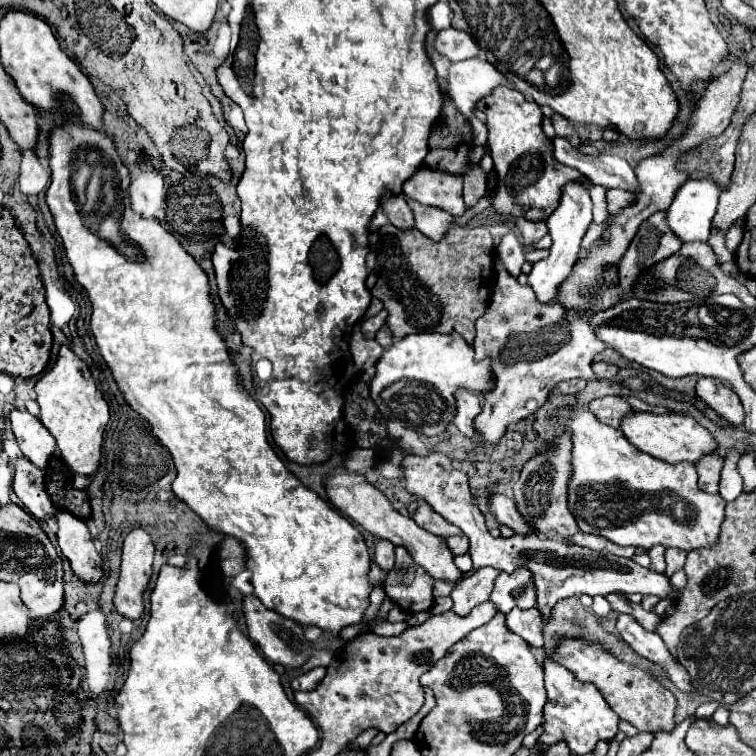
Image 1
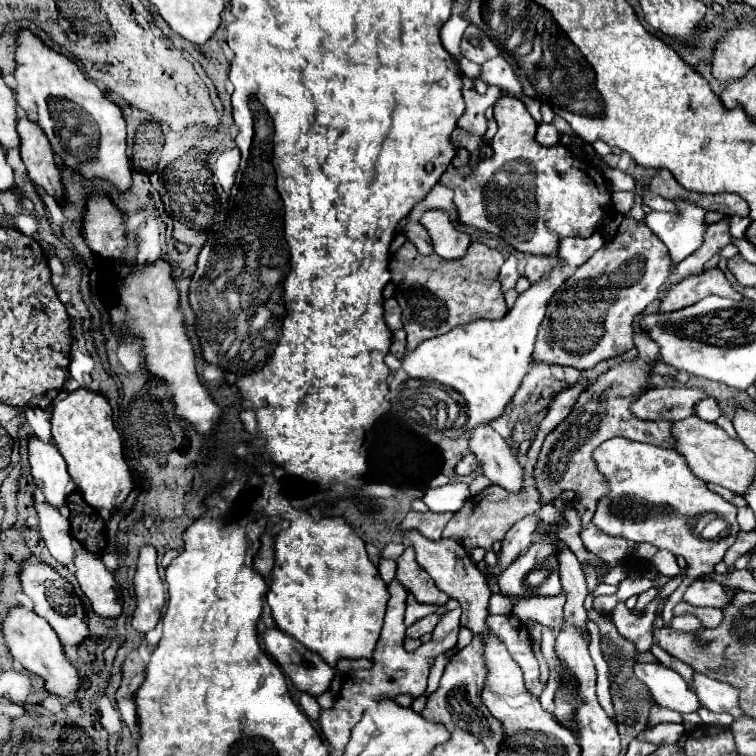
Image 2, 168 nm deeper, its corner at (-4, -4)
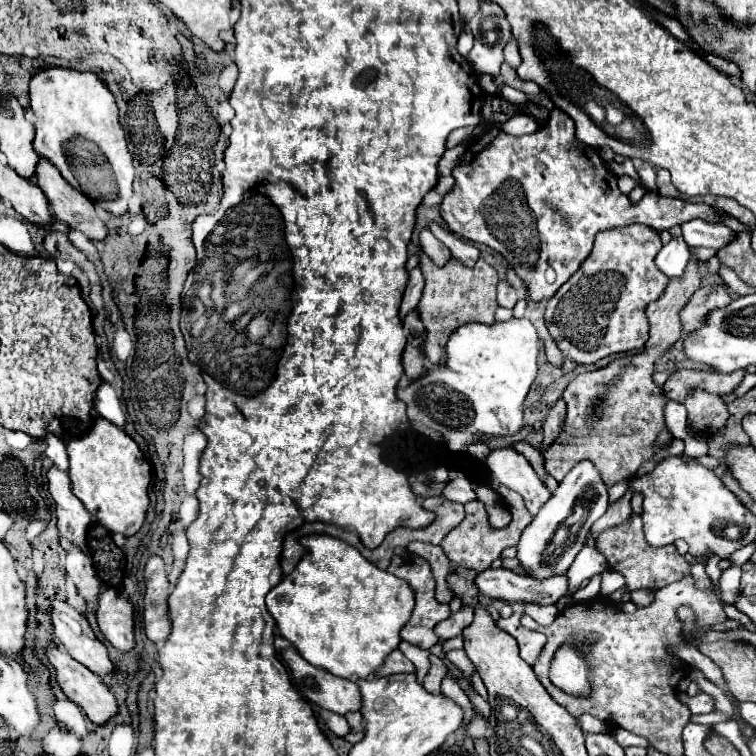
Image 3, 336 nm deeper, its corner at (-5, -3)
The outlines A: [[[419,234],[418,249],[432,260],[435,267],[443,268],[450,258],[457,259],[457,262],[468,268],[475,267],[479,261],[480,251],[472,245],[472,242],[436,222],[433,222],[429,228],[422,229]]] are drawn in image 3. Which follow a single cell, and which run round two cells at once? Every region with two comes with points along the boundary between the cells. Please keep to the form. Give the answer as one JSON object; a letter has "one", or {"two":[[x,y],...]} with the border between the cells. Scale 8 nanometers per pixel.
{"A":{"two":[[429,228],[449,251],[451,257]]}}

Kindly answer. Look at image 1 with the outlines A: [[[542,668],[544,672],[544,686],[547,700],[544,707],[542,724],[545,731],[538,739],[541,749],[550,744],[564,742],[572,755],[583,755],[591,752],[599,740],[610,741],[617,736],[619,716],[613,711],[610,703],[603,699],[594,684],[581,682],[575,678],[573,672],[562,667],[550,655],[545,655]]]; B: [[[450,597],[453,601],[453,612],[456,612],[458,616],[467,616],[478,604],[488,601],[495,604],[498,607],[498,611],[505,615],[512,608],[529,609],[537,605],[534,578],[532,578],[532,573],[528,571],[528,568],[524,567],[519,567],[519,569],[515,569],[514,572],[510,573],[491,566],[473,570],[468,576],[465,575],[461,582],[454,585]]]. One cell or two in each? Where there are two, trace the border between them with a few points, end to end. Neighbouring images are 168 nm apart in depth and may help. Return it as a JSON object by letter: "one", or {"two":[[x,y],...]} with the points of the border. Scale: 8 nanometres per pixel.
{"A":"one","B":{"two":[[502,571],[494,580],[494,585],[488,597],[489,600]]}}

